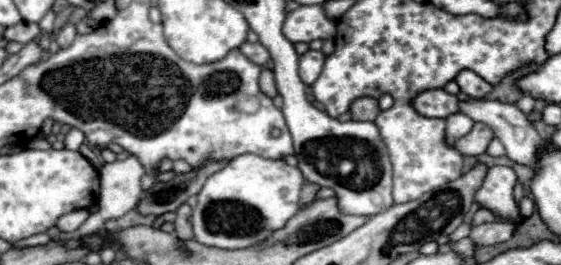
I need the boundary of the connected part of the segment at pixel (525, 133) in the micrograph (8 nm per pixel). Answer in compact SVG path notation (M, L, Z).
M468 98L466 102L458 102L460 112L470 116L474 122L482 122L488 128L492 128L494 136L504 144L508 158L518 162L518 164L526 164L532 166L534 164L534 152L538 152L538 148L542 148L544 142L538 132L534 130L532 122L526 118L524 112L520 112L514 104L504 104L504 102L496 102L496 100L478 100L478 98Z

